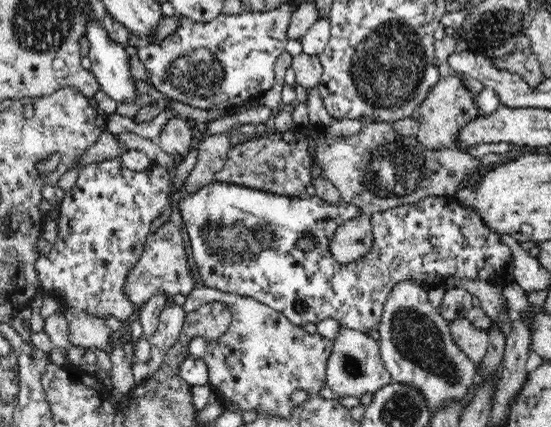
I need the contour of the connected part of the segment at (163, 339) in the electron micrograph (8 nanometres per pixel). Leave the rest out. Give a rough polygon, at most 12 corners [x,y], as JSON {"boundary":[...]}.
{"boundary":[[168,304],[150,339],[151,359],[133,363],[141,385],[174,347],[185,326],[186,312]]}

